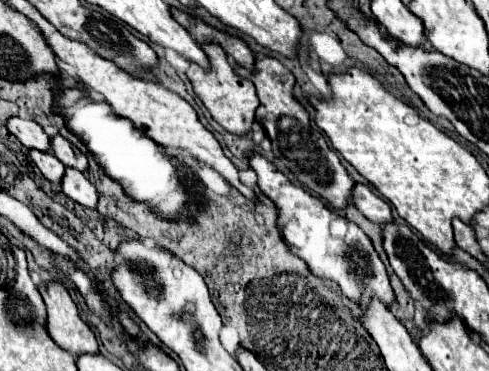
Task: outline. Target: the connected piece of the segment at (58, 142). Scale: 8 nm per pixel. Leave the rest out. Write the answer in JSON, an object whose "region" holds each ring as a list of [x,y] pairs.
{"region":[[[54,135],[50,139],[50,149],[52,153],[66,165],[66,167],[78,167],[78,171],[86,171],[88,167],[88,161],[86,161],[86,155],[74,147],[72,143],[68,143],[62,135]]]}

